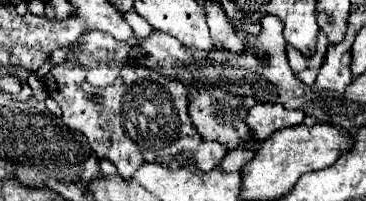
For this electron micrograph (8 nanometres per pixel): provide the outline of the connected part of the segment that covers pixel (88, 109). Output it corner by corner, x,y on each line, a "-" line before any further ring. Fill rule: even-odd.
86,32
75,43
77,50
69,54
65,64
51,69
45,76
45,84
49,96
63,110
63,122
87,136
99,160
105,158
113,162
123,178
133,176
135,168
143,162
161,162
171,168
191,162
201,170
219,166
227,148
221,142
203,140
195,130
189,118
189,90
185,84
143,68
127,68
123,60
135,56
139,48
107,36
105,32
-
91,94
99,94
103,102
89,102
87,98

